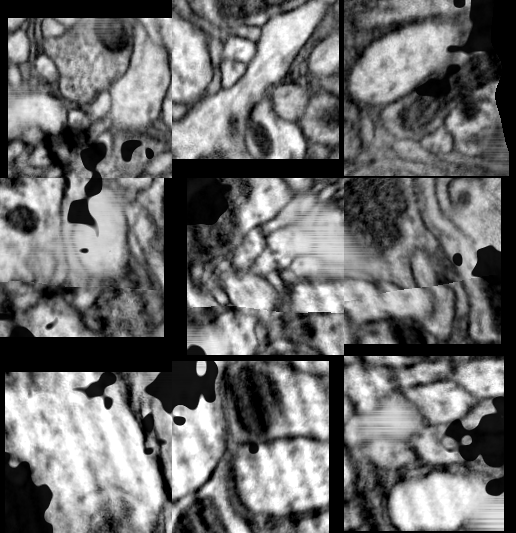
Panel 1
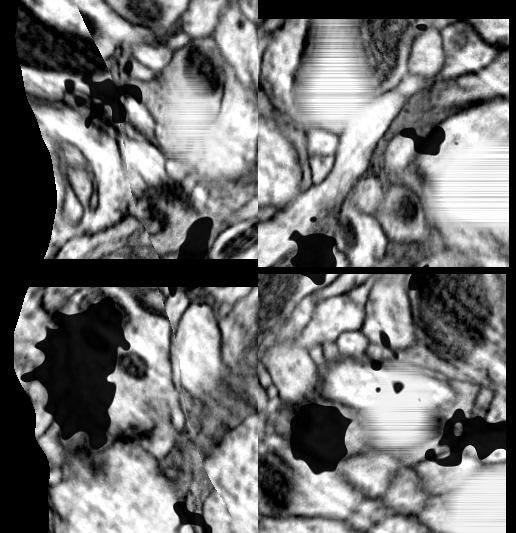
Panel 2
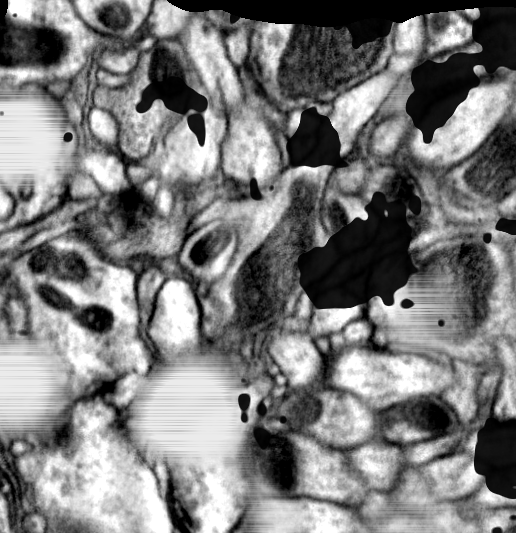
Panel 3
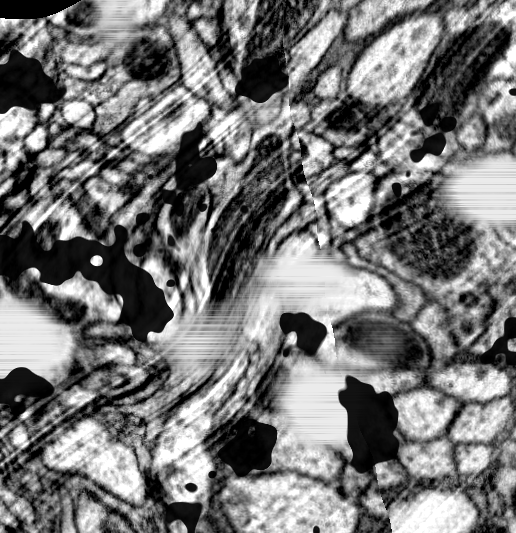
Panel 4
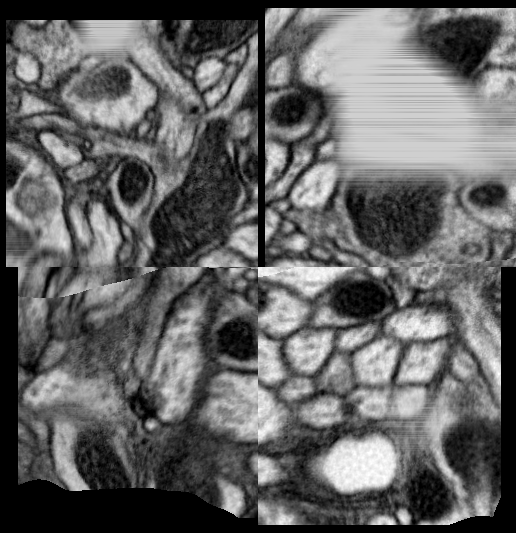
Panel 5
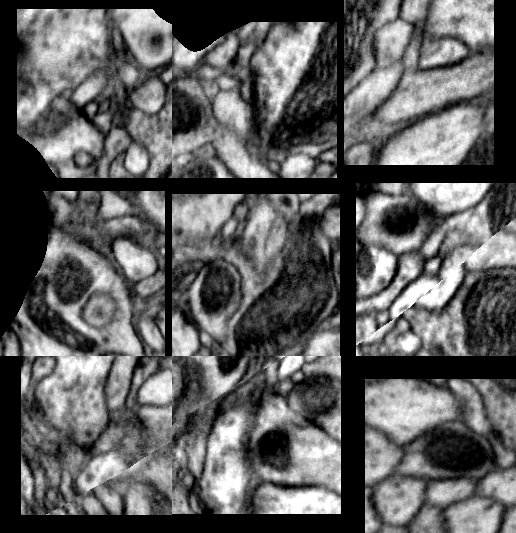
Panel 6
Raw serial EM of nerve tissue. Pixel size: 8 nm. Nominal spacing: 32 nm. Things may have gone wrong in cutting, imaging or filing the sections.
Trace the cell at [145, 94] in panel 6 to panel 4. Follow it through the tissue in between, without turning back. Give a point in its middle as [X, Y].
[93, 73]

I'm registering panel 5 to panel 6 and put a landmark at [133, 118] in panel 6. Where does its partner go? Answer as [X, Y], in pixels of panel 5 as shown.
[19, 31]

